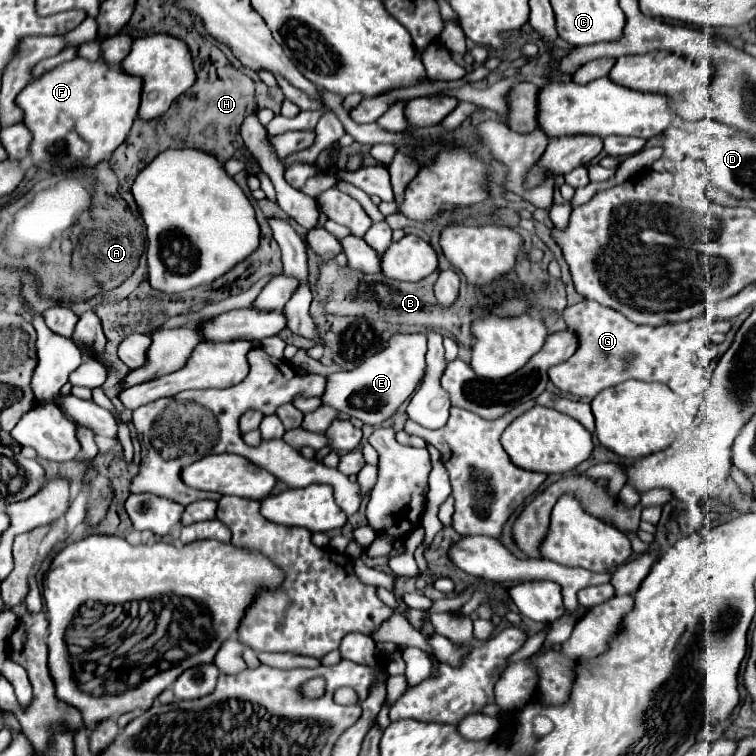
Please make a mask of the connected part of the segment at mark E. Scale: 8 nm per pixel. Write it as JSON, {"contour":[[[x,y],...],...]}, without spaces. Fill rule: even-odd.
{"contour":[[[394,334],[390,336],[384,350],[366,358],[360,366],[350,372],[336,372],[328,376],[328,386],[322,396],[324,404],[338,408],[338,412],[360,418],[364,424],[382,424],[388,420],[404,400],[420,386],[426,372],[426,336],[416,334]]]}

